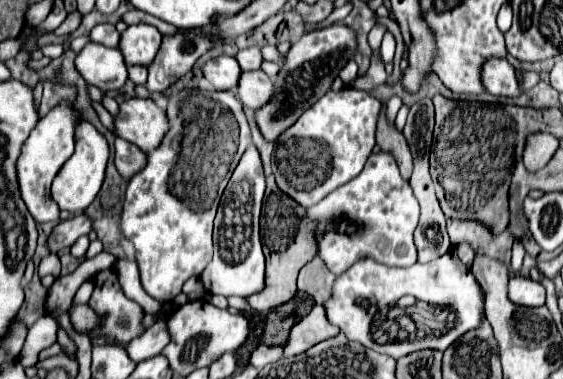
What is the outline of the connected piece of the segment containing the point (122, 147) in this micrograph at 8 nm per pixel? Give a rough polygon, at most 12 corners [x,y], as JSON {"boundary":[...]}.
{"boundary":[[115,140],[115,168],[131,178],[147,162],[145,152]]}

